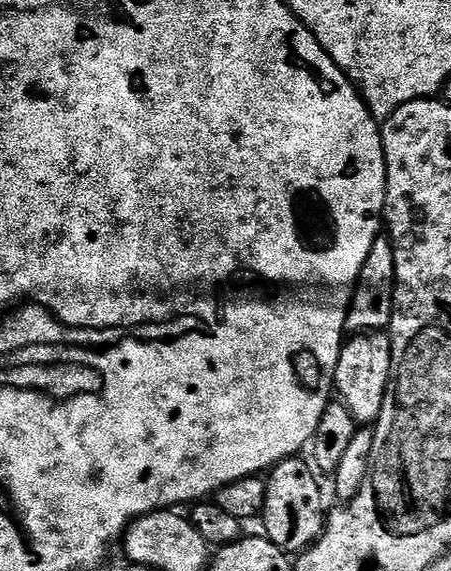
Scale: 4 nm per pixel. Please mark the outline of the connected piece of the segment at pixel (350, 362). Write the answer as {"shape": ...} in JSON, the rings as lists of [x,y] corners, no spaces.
{"shape":[[[385,331],[357,333],[342,342],[339,365],[335,365],[333,386],[336,398],[347,405],[351,417],[359,425],[376,424],[377,418],[383,413],[392,364],[393,341]]]}

